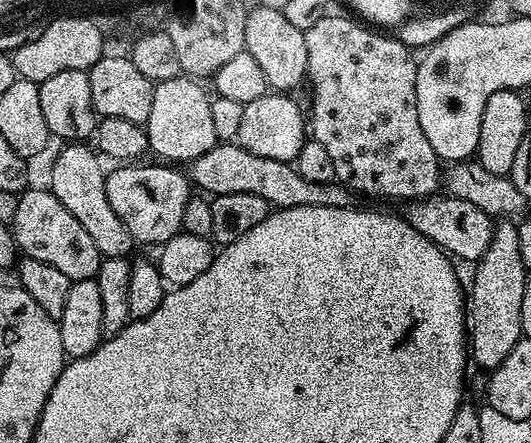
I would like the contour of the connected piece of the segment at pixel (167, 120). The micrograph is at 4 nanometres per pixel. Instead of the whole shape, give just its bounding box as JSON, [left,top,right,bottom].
[143,76,217,164]

